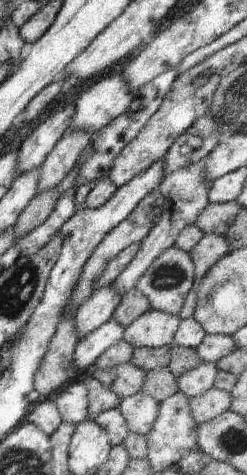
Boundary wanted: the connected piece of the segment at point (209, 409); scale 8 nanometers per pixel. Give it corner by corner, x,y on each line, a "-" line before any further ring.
211,388
206,394
190,399
192,416
199,425
210,422
228,412
231,404
230,394
217,388

